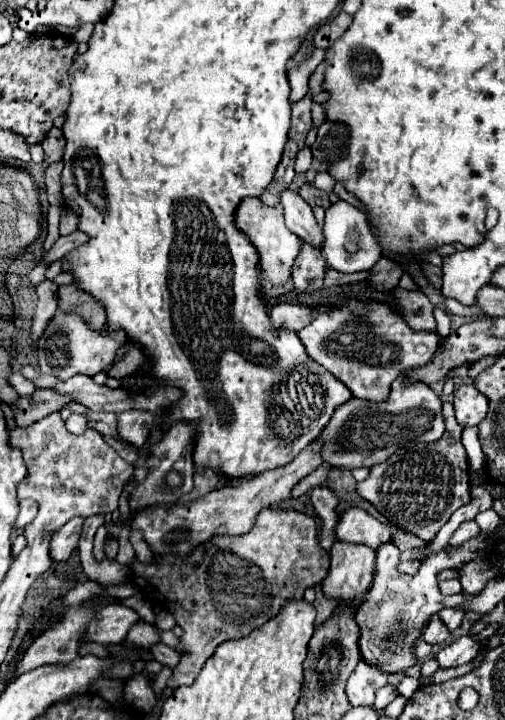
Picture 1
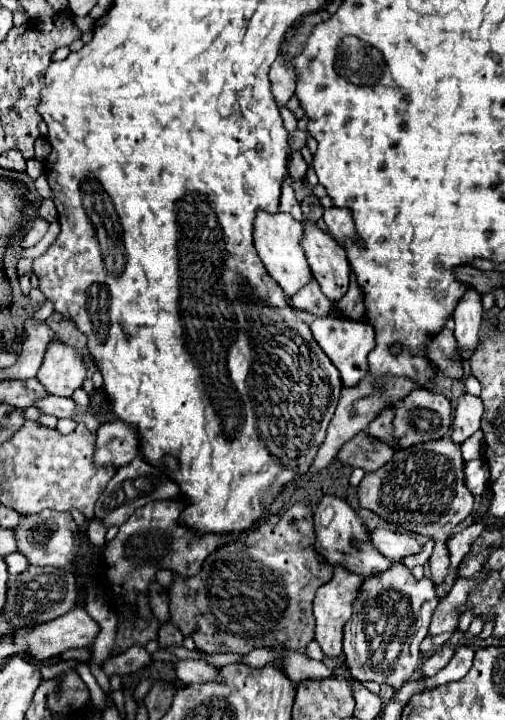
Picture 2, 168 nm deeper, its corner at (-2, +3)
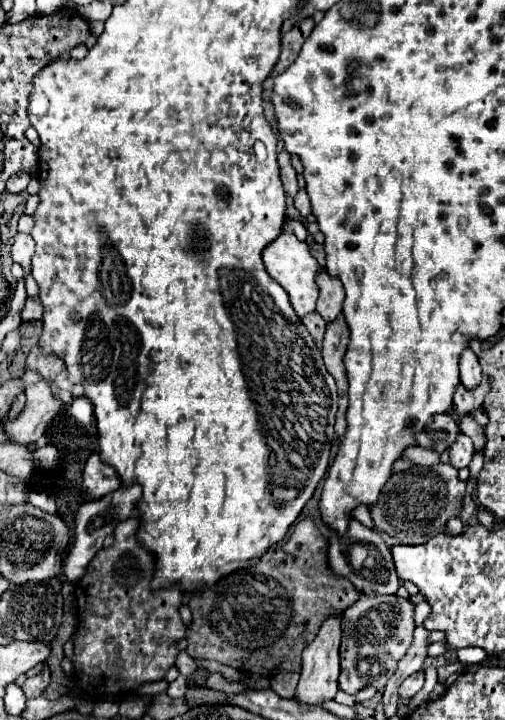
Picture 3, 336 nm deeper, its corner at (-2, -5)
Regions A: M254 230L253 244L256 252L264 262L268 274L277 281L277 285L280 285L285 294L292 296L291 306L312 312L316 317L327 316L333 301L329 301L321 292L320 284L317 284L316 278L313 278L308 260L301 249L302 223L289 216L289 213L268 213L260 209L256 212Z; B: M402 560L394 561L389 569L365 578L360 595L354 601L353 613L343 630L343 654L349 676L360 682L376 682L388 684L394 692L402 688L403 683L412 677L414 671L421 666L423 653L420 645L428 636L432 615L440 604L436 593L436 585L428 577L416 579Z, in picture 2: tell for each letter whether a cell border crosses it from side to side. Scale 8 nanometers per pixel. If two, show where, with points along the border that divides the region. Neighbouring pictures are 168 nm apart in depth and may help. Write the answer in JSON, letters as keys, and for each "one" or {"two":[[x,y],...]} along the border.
{"A":{"two":[[313,278],[302,287],[292,296]]},"B":"one"}

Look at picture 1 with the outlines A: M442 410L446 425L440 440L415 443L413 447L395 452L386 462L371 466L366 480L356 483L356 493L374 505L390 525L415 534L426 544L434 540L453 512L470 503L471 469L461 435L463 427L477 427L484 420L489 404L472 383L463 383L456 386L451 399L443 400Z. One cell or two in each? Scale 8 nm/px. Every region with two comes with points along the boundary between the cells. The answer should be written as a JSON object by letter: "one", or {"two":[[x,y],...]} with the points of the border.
{"A":{"two":[[451,399],[454,417],[462,427]]}}

